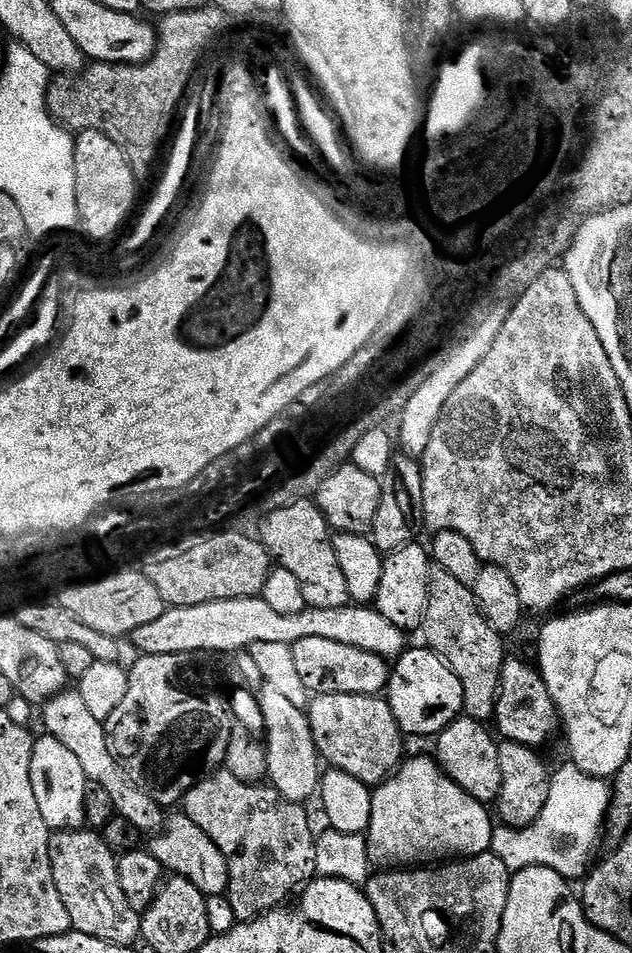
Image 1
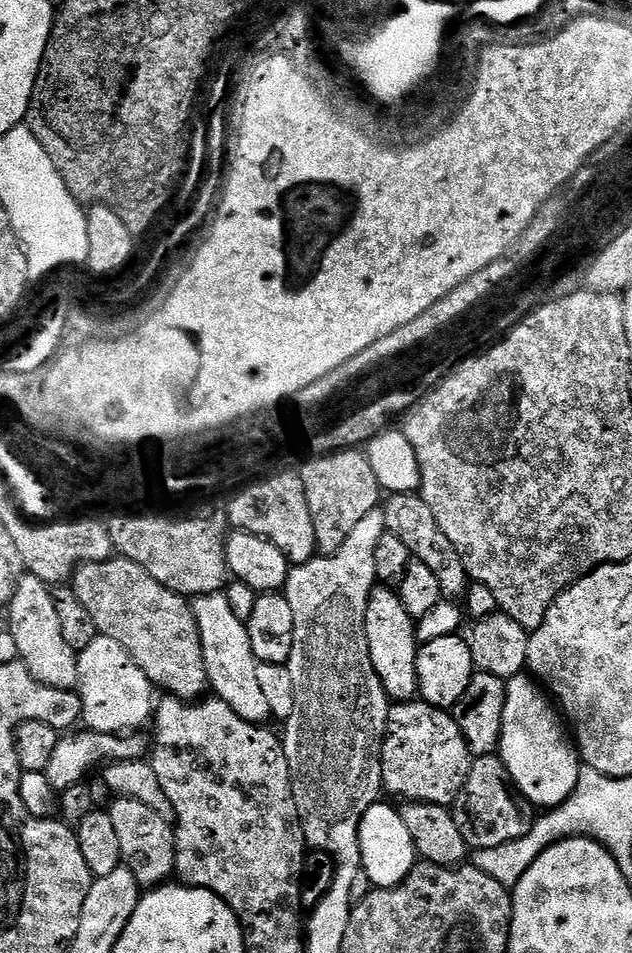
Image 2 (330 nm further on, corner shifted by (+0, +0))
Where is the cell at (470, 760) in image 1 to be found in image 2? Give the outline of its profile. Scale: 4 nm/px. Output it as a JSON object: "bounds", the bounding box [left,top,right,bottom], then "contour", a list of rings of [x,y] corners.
{"bounds":[380,698,474,806],"contour":[[[413,698],[403,702],[396,702],[393,703],[391,707],[389,707],[388,729],[384,731],[384,745],[382,746],[382,750],[380,751],[380,761],[382,762],[382,778],[384,779],[383,791],[387,793],[387,795],[389,792],[389,794],[392,796],[401,796],[400,800],[404,802],[420,801],[422,803],[451,806],[456,803],[456,798],[460,795],[462,786],[464,785],[466,778],[470,774],[470,766],[472,765],[473,759],[474,757],[472,755],[472,751],[468,748],[466,738],[464,737],[462,730],[458,726],[455,715],[453,715],[451,711],[430,706],[419,698]]]}

